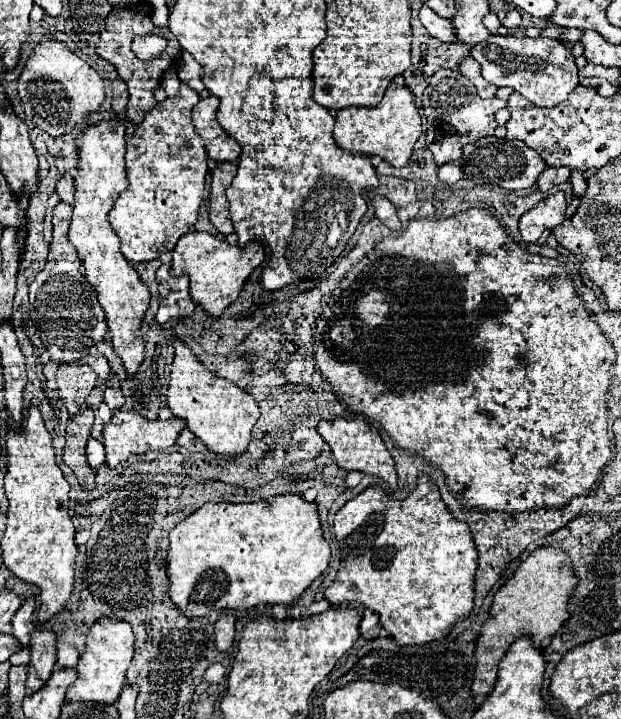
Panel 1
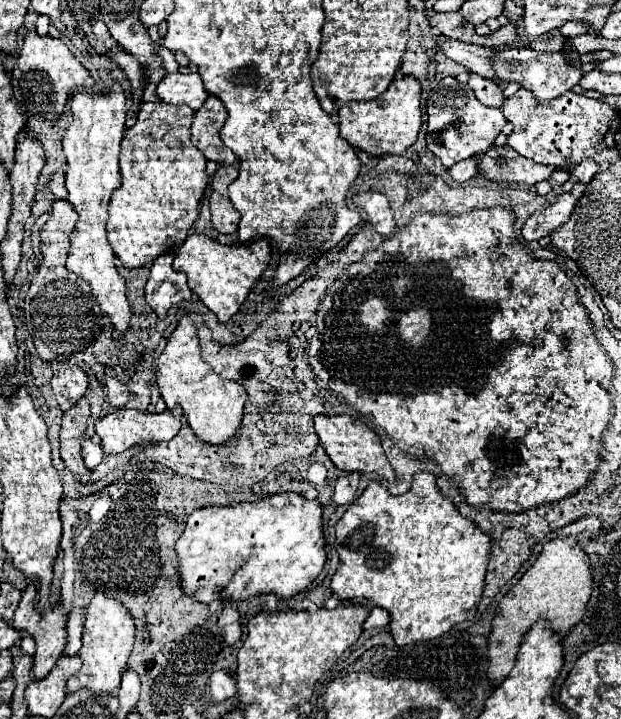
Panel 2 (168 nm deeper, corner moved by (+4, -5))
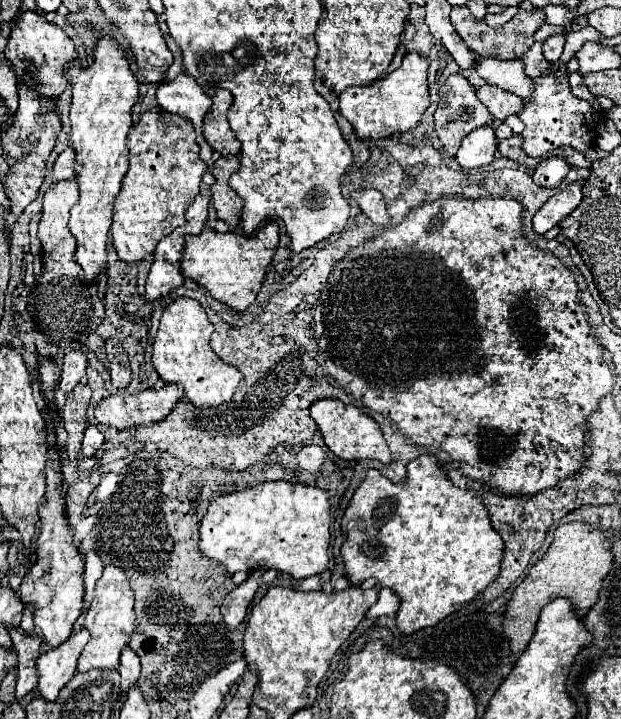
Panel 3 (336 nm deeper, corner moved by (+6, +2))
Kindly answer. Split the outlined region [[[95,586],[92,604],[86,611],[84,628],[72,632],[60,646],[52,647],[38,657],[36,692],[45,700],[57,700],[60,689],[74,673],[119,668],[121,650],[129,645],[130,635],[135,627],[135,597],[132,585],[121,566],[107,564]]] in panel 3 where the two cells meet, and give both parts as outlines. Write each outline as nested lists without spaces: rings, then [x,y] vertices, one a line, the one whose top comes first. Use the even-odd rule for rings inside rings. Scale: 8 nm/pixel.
[[[105,565],[95,586],[92,604],[87,608],[84,622],[84,627],[90,632],[90,640],[77,661],[77,672],[81,673],[92,669],[118,669],[121,650],[129,645],[135,627],[134,592],[121,566]]]
[[[87,628],[72,632],[60,646],[40,654],[37,661],[38,684],[36,692],[45,700],[57,700],[60,689],[77,673],[77,661],[90,640]]]

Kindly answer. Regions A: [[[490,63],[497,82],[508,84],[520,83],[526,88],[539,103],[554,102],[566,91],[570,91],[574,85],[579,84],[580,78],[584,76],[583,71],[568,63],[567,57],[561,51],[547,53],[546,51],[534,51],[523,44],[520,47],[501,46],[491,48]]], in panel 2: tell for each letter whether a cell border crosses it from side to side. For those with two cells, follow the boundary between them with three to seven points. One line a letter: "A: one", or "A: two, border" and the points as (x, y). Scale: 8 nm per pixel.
A: one

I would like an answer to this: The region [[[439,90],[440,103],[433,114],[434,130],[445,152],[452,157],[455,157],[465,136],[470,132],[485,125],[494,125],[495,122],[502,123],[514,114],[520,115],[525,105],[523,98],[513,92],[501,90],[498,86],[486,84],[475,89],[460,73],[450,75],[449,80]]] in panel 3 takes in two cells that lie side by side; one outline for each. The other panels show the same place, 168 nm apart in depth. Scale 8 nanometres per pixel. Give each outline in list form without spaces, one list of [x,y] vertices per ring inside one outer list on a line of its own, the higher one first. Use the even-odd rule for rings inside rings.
[[[452,74],[449,80],[439,89],[440,103],[434,112],[433,124],[437,137],[444,146],[444,150],[449,156],[455,157],[460,146],[470,132],[485,125],[494,125],[495,119],[481,100],[476,96],[476,89],[470,85],[468,79],[462,74]]]
[[[486,84],[476,89],[476,96],[488,108],[496,124],[502,123],[514,114],[520,115],[523,111],[525,100],[513,92],[501,90],[498,86]]]

